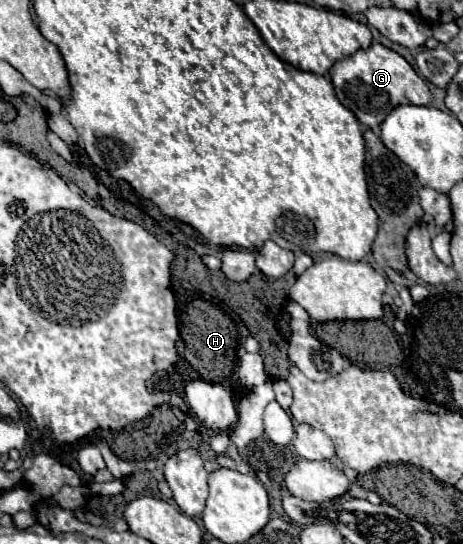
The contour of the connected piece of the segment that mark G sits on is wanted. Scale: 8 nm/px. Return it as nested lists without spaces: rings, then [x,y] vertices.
[[[372,43],[368,49],[360,49],[354,55],[334,63],[330,69],[330,79],[336,87],[340,103],[346,105],[358,117],[358,121],[368,127],[380,125],[396,105],[428,105],[432,99],[426,81],[412,69],[412,65],[396,51],[380,43]]]

